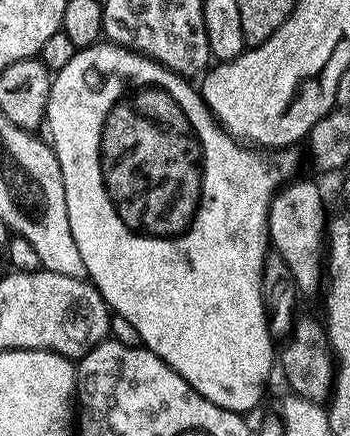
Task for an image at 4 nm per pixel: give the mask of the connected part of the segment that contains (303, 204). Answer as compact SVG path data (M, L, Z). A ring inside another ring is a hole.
M292 180L271 201L267 216L267 235L274 252L289 263L295 288L300 294L320 292L325 281L325 234L329 212L323 206L323 193L311 181Z

